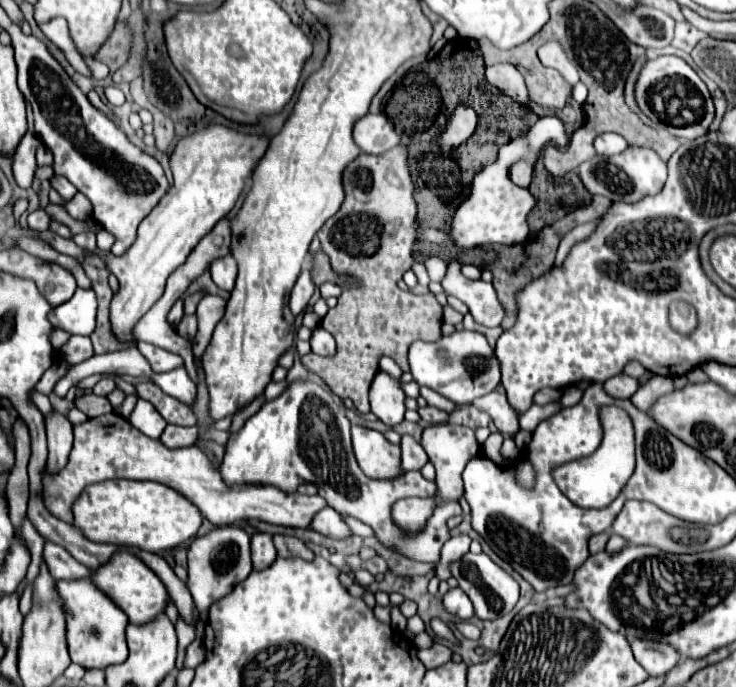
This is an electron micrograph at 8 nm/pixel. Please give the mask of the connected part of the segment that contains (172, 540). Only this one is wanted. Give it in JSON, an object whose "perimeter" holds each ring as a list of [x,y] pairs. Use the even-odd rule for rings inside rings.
{"perimeter":[[[109,480],[87,486],[73,502],[73,526],[99,544],[115,544],[161,554],[193,538],[201,526],[201,512],[181,494],[155,482]]]}

